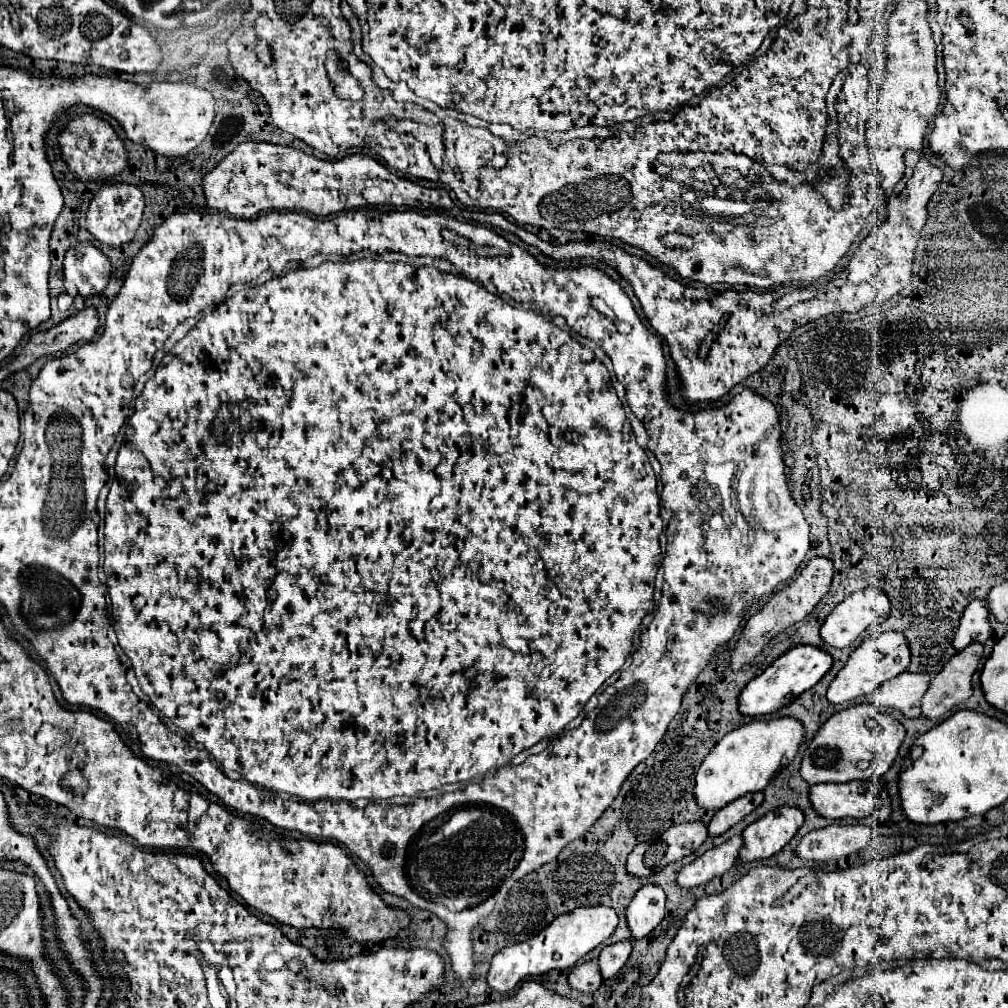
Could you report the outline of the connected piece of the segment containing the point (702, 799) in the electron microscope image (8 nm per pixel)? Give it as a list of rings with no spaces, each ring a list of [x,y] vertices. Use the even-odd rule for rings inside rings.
[[[755,719],[727,733],[705,757],[695,777],[695,799],[705,809],[721,809],[727,803],[755,791],[763,791],[767,783],[787,767],[803,743],[805,729],[799,719]]]

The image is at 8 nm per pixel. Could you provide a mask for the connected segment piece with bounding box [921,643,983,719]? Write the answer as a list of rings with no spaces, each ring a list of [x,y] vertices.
[[[971,643],[963,651],[955,653],[943,669],[933,677],[927,695],[921,703],[923,715],[931,719],[941,719],[955,705],[971,697],[971,677],[977,671],[979,659],[983,657],[983,645]]]

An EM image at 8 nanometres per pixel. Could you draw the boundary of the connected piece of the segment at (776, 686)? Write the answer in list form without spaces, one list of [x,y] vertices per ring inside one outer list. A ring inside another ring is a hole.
[[[797,645],[797,647],[789,649],[779,659],[775,659],[771,663],[771,667],[767,667],[759,677],[755,677],[751,683],[747,683],[747,687],[739,695],[739,711],[743,715],[775,713],[777,709],[781,709],[783,705],[789,703],[791,693],[801,695],[803,691],[807,691],[815,683],[819,683],[819,679],[831,669],[831,663],[833,663],[831,655],[815,645]]]

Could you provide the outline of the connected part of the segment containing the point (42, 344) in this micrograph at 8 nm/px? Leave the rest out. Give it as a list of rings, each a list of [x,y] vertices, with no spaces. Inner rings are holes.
[[[87,307],[77,315],[67,317],[59,325],[31,335],[31,339],[27,341],[27,345],[21,349],[13,363],[17,363],[17,369],[23,369],[43,355],[63,353],[77,341],[91,341],[95,337],[97,327],[99,327],[97,311],[93,307]]]

